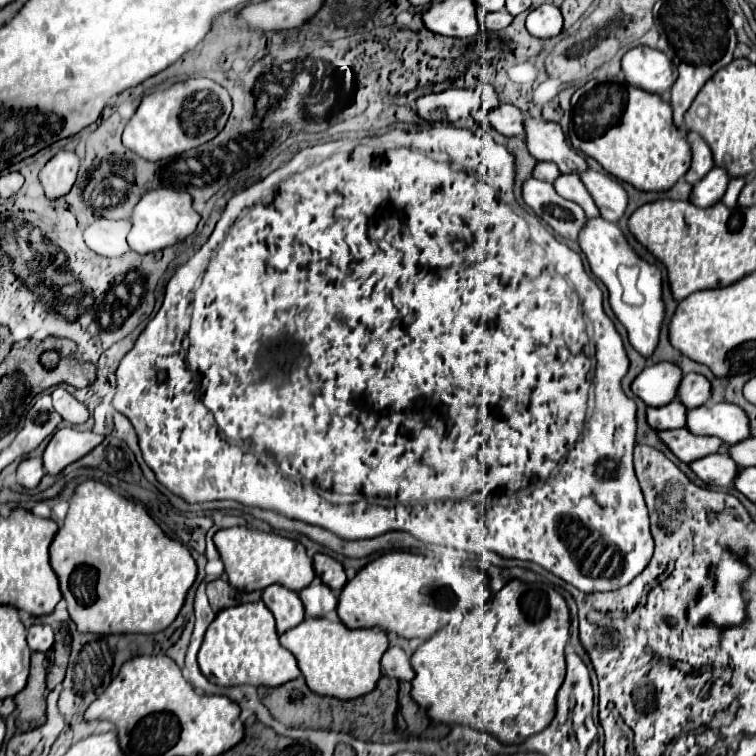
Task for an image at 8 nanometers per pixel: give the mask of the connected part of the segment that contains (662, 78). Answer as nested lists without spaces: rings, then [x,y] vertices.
[[[643,45],[633,47],[623,55],[621,67],[625,71],[625,81],[629,85],[641,87],[657,95],[661,95],[665,89],[671,89],[673,81],[677,79],[673,59],[659,49]]]

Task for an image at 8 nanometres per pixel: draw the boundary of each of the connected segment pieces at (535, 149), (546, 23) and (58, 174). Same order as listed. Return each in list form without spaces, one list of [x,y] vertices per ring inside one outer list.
[[[527,119],[525,131],[525,143],[535,159],[553,161],[561,173],[585,173],[585,169],[589,169],[585,157],[569,147],[557,123],[539,123],[535,119]]]
[[[541,5],[527,15],[527,31],[537,39],[553,39],[563,31],[563,15],[555,5]]]
[[[59,151],[55,157],[51,157],[45,167],[39,171],[41,185],[45,189],[45,195],[49,199],[63,197],[71,191],[77,171],[79,171],[79,157],[73,151]]]

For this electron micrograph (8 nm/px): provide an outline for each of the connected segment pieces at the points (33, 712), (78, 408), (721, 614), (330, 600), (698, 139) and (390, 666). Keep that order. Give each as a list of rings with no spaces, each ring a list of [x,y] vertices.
[[[45,653],[31,655],[31,675],[29,675],[27,687],[15,697],[15,703],[19,709],[19,715],[17,715],[19,731],[31,731],[35,727],[41,727],[47,721],[47,715],[45,715],[47,667],[49,667],[49,657]]]
[[[57,387],[57,389],[51,393],[51,397],[53,397],[53,407],[55,407],[55,411],[57,411],[65,421],[69,421],[69,423],[73,423],[73,425],[79,425],[79,423],[85,423],[85,421],[87,421],[87,417],[89,417],[87,407],[85,407],[81,401],[77,401],[67,389]]]
[[[721,545],[721,559],[719,563],[713,565],[711,569],[711,585],[703,593],[699,593],[699,599],[689,605],[687,617],[691,625],[703,625],[703,623],[713,623],[717,629],[729,629],[743,625],[747,621],[747,609],[745,609],[745,599],[743,599],[743,583],[749,579],[753,569],[737,555],[733,553],[727,545]]]
[[[315,577],[309,587],[299,591],[299,597],[305,605],[307,617],[325,617],[337,607],[337,595],[319,577]]]
[[[691,131],[689,143],[691,143],[691,151],[693,151],[693,161],[691,161],[691,169],[685,175],[685,179],[695,185],[697,181],[701,181],[701,177],[705,177],[705,173],[709,173],[709,169],[715,167],[715,161],[713,161],[713,153],[711,153],[709,145],[705,143],[705,139],[699,133]]]
[[[389,647],[381,659],[381,667],[383,667],[383,673],[389,677],[397,677],[403,681],[411,681],[415,677],[409,657],[401,647]]]

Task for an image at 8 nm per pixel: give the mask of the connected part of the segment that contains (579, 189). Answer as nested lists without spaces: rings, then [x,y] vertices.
[[[561,175],[553,187],[557,189],[557,193],[569,201],[575,201],[577,205],[583,207],[583,211],[587,213],[589,219],[593,217],[599,217],[599,209],[593,201],[593,197],[589,197],[589,191],[585,189],[583,181],[577,177],[577,175]]]

